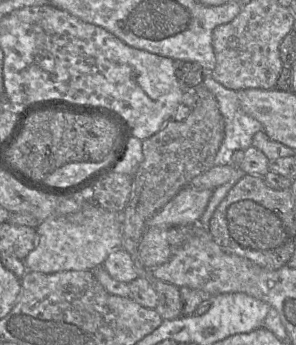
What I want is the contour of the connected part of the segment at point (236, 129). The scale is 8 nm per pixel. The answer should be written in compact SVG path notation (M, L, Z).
M210 74L205 76L202 85L216 98L225 123L224 139L215 156L214 165L234 165L233 153L252 146L253 136L263 130L263 126L242 110L237 91L224 87Z

